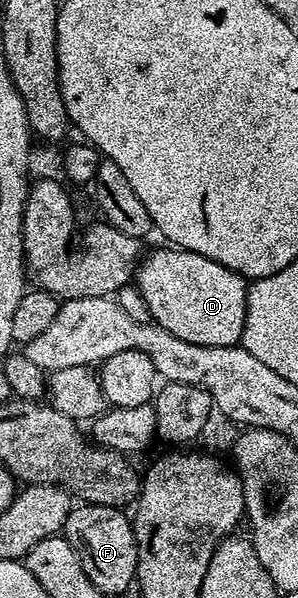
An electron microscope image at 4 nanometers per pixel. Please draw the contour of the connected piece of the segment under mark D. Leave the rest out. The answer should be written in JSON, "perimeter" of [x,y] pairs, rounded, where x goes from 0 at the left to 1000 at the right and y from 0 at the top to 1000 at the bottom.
{"perimeter":[[[624,411],[557,413],[497,421],[456,450],[456,480],[497,505],[507,537],[658,579],[795,577],[826,530],[826,463],[711,438],[701,425],[634,421]]]}

